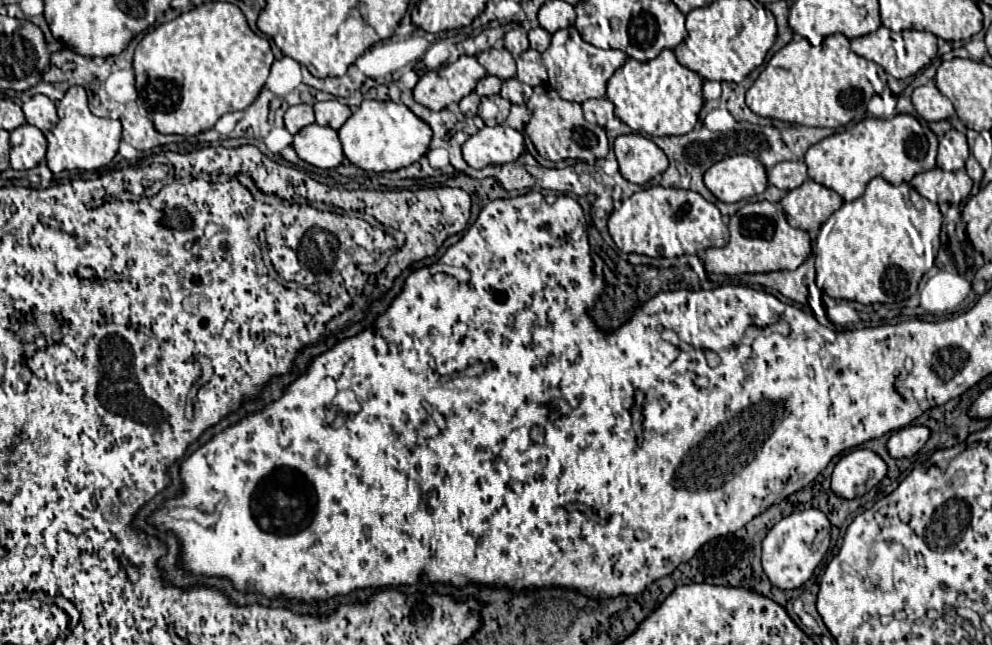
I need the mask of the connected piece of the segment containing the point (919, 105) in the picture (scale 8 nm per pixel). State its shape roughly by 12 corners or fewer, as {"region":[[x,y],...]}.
{"region":[[932,81],[912,91],[912,103],[926,121],[954,115],[952,103]]}

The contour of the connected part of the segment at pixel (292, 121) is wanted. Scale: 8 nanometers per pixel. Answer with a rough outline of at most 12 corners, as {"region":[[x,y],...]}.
{"region":[[312,105],[286,111],[286,129],[294,135],[314,123]]}

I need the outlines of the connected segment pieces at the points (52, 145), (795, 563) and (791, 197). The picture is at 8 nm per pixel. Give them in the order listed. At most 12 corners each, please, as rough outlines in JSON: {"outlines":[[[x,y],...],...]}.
{"outlines":[[[70,87],[48,133],[48,169],[98,169],[118,153],[122,123],[96,117]],[[818,509],[776,523],[762,569],[778,589],[802,587],[830,545]],[[808,179],[780,203],[792,227],[816,233],[844,203]]]}

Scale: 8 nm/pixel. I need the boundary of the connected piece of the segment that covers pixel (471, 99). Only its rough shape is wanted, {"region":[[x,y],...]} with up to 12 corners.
{"region":[[472,91],[460,101],[460,111],[472,119],[480,97]]}

